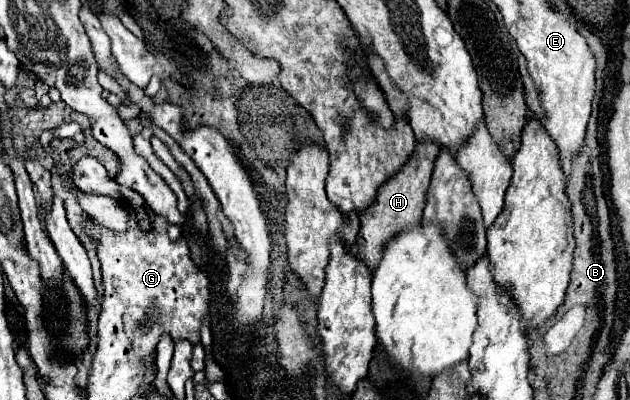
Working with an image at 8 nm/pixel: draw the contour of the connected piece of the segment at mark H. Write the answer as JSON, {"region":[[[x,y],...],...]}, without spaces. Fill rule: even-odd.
{"region":[[[428,138],[418,140],[414,146],[414,152],[406,160],[406,164],[380,186],[374,202],[366,210],[362,210],[362,214],[360,214],[362,228],[358,232],[356,246],[358,246],[358,254],[370,266],[370,270],[374,270],[378,266],[378,258],[382,256],[382,246],[392,236],[396,236],[402,228],[412,226],[420,220],[422,210],[424,210],[426,190],[430,184],[430,176],[432,176],[432,168],[434,168],[434,160],[436,160],[438,152],[440,152],[440,146],[436,142],[432,142]]]}

